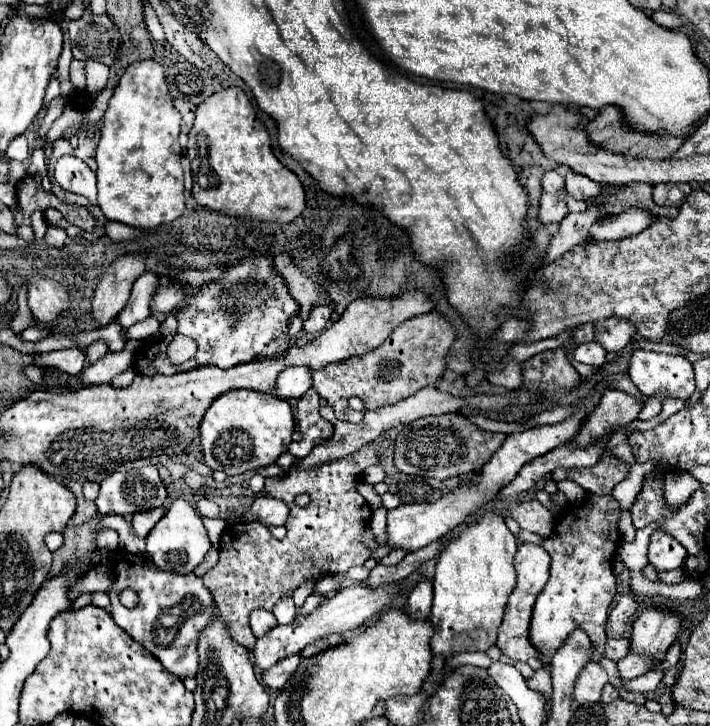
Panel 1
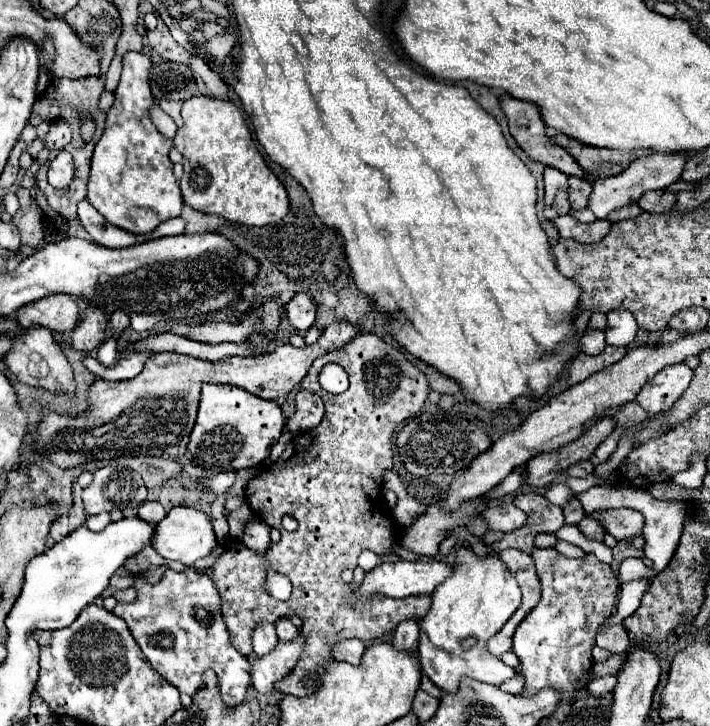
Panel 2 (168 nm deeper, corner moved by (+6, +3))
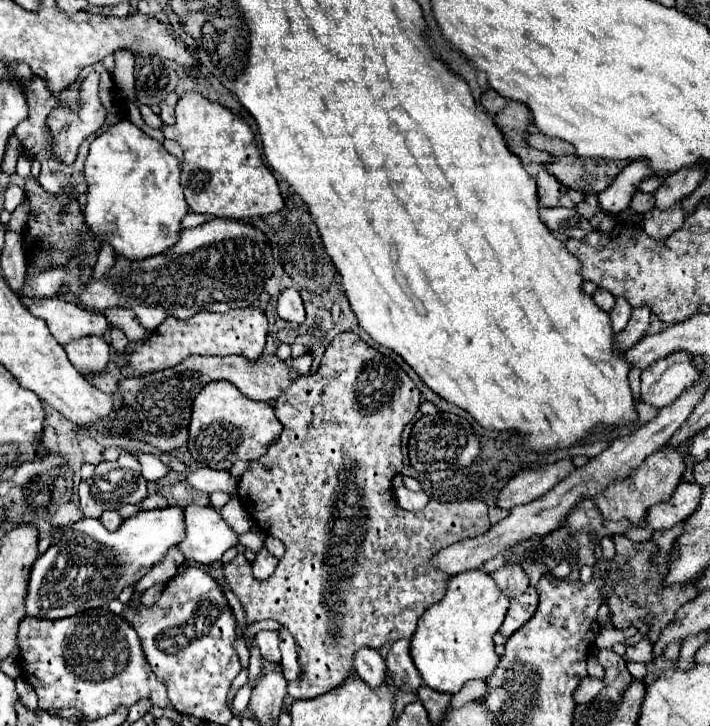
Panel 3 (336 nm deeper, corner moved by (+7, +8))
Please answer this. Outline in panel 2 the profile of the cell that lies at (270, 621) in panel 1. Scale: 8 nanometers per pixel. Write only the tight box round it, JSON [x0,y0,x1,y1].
[253,624,277,656]

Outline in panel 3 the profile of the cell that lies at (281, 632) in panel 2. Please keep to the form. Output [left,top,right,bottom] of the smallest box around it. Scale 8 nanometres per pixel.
[278,627,300,681]

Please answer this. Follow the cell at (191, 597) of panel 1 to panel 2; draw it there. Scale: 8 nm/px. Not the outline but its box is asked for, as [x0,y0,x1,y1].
[113,568,251,708]

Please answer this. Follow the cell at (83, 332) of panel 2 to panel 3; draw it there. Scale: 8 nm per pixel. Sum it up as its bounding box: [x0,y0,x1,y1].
[64,335,110,375]

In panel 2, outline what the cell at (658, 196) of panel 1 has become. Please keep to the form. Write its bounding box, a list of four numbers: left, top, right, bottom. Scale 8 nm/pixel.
[637,190,675,212]

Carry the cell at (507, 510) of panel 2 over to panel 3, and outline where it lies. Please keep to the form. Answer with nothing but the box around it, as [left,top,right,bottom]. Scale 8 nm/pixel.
[222,333,490,699]

